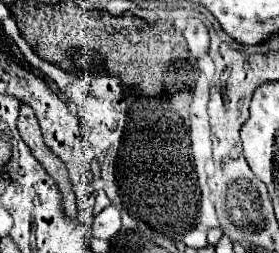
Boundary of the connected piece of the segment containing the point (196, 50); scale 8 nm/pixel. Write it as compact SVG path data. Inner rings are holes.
M191 17L187 21L183 35L187 39L187 45L189 45L189 51L193 57L201 57L209 51L209 33L207 33L207 27L199 19Z

